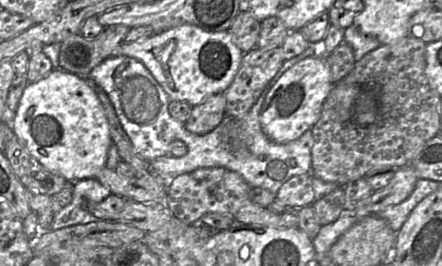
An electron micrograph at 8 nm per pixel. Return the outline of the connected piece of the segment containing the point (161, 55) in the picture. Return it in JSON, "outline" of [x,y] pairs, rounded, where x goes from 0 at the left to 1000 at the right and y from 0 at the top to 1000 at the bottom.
{"outline":[[[412,90],[319,154],[276,162],[253,199],[260,207],[310,222],[339,267],[385,376],[421,383],[437,402],[475,357],[507,350],[538,271],[552,199],[527,162],[518,117],[473,120],[434,90]]]}

